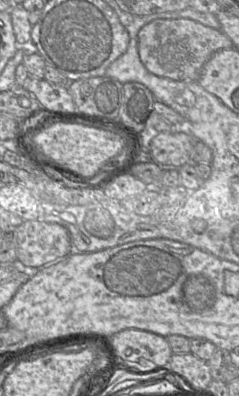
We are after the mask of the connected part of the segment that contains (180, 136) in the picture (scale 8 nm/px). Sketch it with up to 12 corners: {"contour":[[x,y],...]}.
{"contour":[[158,132],[152,161],[175,168],[191,162],[188,132]]}

